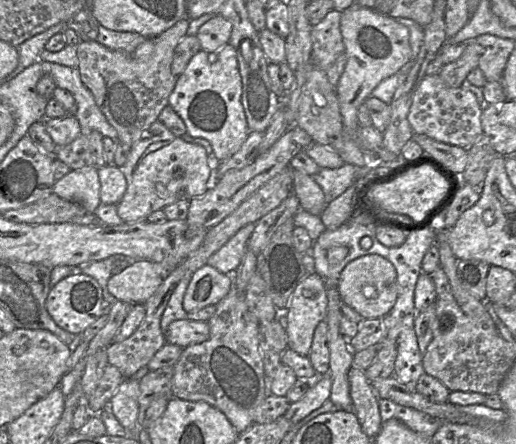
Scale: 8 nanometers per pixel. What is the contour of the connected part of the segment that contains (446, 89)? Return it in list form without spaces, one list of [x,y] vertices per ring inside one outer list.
[[[438,74],[426,75],[414,92],[408,113],[413,133],[423,134],[439,142],[460,146],[467,152],[484,134],[481,124],[483,107],[473,92],[460,87],[450,87]]]

